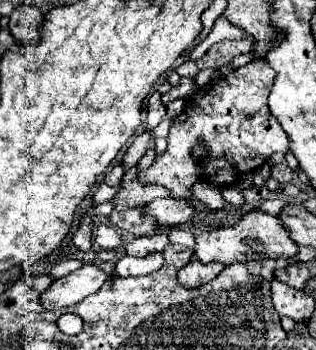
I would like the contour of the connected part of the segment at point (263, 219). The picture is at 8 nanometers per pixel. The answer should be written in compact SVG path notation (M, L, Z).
M251 211L231 227L215 229L211 233L203 231L197 237L197 245L195 245L195 255L199 261L203 263L221 261L225 265L231 265L237 261L259 261L259 259L279 259L279 257L297 259L297 253L299 253L299 247L289 237L289 231L285 229L283 221L263 211Z

